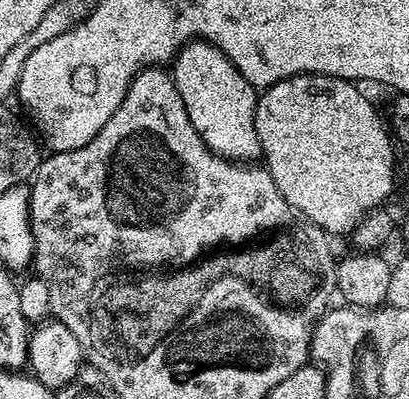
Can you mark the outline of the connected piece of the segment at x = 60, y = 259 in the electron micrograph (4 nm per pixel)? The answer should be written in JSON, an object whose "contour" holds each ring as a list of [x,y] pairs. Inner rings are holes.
{"contour":[[[161,66],[142,68],[131,82],[119,110],[115,110],[115,114],[111,114],[111,118],[107,118],[107,126],[103,126],[103,130],[99,130],[99,134],[95,134],[95,138],[91,138],[91,142],[87,142],[87,146],[79,146],[79,150],[67,150],[46,155],[42,159],[41,165],[33,171],[31,183],[28,185],[29,225],[33,231],[32,267],[35,269],[36,275],[40,276],[45,285],[49,287],[52,319],[58,320],[63,326],[68,326],[71,276],[81,272],[81,268],[85,274],[103,272],[115,252],[137,252],[137,262],[181,262],[181,260],[193,258],[205,246],[211,246],[223,238],[239,240],[255,230],[281,222],[285,218],[285,208],[289,204],[287,198],[283,198],[283,194],[279,194],[279,186],[275,186],[268,168],[264,166],[256,168],[257,166],[253,162],[238,162],[214,154],[203,142],[199,130],[195,130],[195,126],[191,126],[191,118],[187,118],[187,106],[183,106],[183,98],[175,86],[172,75]]]}

